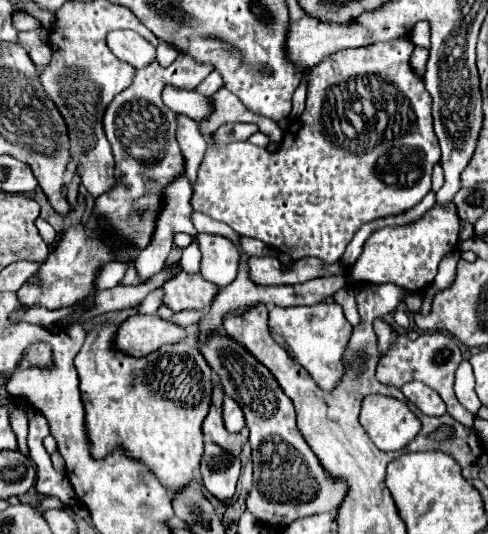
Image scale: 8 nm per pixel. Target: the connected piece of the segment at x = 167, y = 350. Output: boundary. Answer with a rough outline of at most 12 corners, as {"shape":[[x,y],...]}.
{"shape":[[92,330],[74,360],[92,458],[122,446],[194,480],[212,370],[190,342],[144,358]]}

